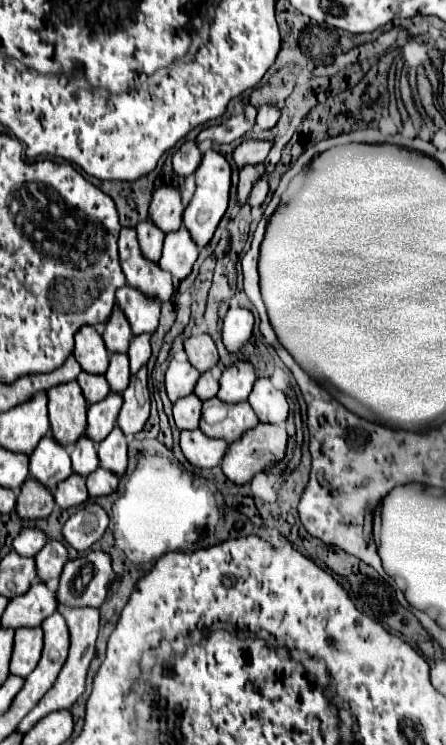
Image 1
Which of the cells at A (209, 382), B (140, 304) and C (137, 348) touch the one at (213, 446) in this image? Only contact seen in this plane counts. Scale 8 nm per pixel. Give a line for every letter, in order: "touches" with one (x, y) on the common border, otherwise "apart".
A: apart
B: apart
C: apart

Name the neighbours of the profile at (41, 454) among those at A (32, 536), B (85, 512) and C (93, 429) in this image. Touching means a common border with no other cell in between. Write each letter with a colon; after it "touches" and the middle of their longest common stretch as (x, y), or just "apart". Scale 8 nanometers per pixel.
A: apart
B: apart
C: apart

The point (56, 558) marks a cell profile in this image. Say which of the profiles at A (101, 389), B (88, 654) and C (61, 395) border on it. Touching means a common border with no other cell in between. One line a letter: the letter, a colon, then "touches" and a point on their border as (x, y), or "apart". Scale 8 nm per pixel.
A: apart
B: apart
C: apart

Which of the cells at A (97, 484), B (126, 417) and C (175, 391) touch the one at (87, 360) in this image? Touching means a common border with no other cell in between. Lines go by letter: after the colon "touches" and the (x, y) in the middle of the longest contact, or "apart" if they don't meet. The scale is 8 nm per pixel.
A: apart
B: apart
C: apart

